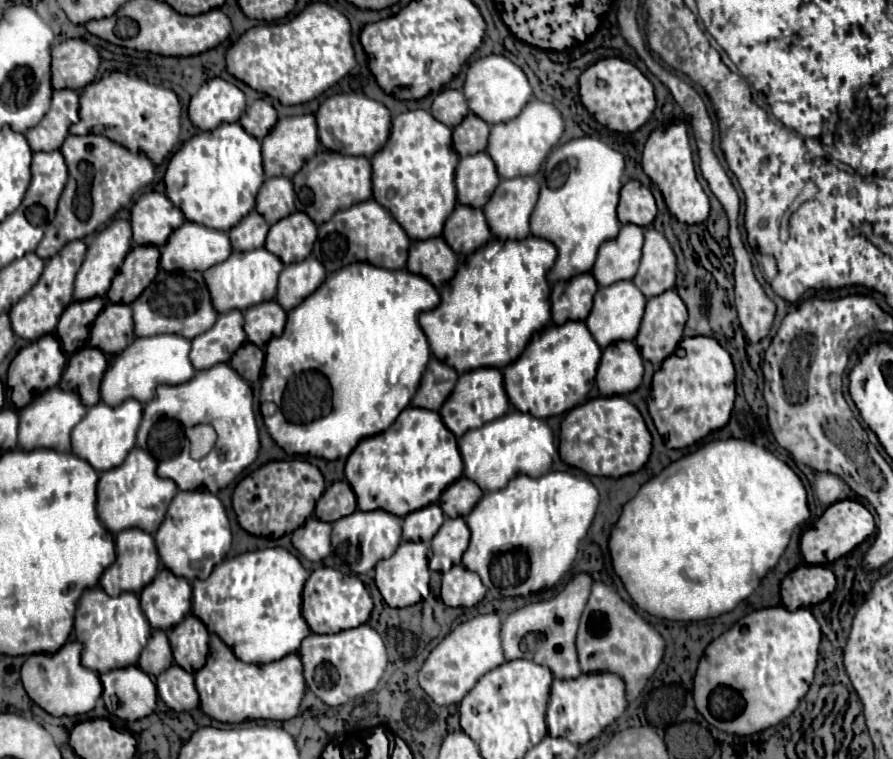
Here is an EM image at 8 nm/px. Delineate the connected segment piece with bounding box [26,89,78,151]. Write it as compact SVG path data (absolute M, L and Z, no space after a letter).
M62 89L52 93L50 111L26 133L32 151L56 151L64 143L70 125L78 121L78 93Z

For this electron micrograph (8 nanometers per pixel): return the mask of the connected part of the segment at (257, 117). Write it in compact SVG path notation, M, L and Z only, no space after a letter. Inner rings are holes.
M258 99L244 111L244 115L240 117L240 125L248 135L262 139L276 125L276 119L276 109L268 101Z

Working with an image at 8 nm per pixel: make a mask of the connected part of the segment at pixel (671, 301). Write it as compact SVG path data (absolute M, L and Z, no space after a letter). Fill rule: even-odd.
M670 289L668 293L662 293L662 295L656 295L652 299L648 299L646 303L646 313L644 313L644 319L642 319L642 325L640 325L640 331L636 335L636 345L640 349L640 355L658 365L662 363L666 357L670 357L676 349L676 345L680 343L682 339L682 329L686 325L686 319L688 319L688 313L686 313L686 305L684 301L678 297L678 293L674 289Z

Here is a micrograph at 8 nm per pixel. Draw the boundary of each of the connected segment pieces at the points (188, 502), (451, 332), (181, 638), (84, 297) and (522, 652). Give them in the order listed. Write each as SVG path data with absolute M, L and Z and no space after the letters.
M206 489L178 491L154 539L162 563L172 573L186 577L188 581L194 581L196 577L208 577L208 573L212 573L214 565L218 565L224 559L232 545L232 533L224 505L216 495L208 493Z
M528 235L522 241L488 241L476 253L468 255L456 277L442 289L440 305L432 311L420 313L418 321L424 329L434 357L454 367L458 373L466 373L478 367L502 369L512 363L528 345L530 337L550 323L550 287L546 281L548 269L556 261L556 247L550 241Z
M188 615L180 625L176 625L170 633L170 645L174 653L174 661L188 673L196 673L204 667L208 657L208 629L204 623Z
M116 219L112 221L106 229L102 229L94 243L88 247L86 251L86 259L82 263L82 267L76 273L76 281L74 281L74 299L78 301L88 301L92 297L106 297L112 277L116 275L116 269L120 269L124 257L128 255L132 245L132 229L130 223L124 219Z
M580 573L550 601L538 601L510 613L508 619L502 623L502 649L506 661L530 659L538 665L548 667L554 673L554 677L564 677L564 679L580 677L582 671L578 665L574 639L590 589L592 589L592 577L588 573Z

